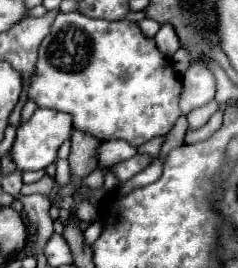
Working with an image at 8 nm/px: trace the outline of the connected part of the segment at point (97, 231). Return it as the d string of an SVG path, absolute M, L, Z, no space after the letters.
M97 220L90 224L83 232L85 242L92 245L100 236L102 232L102 222Z

